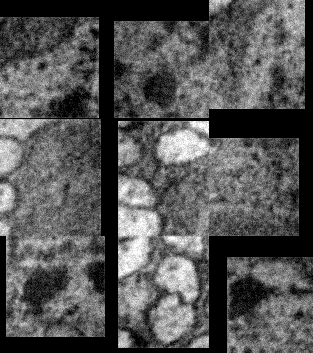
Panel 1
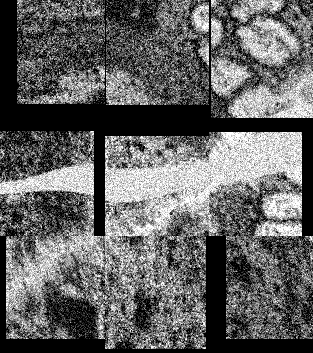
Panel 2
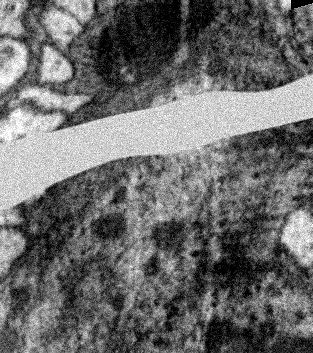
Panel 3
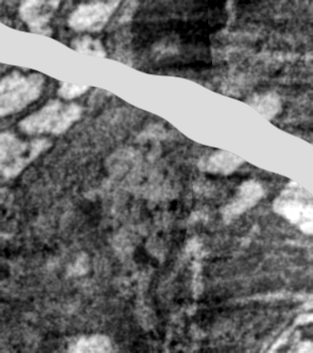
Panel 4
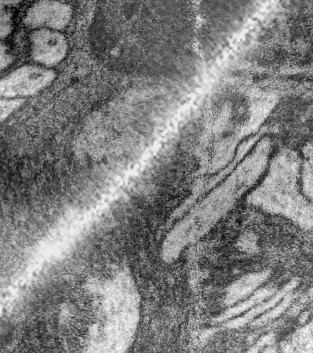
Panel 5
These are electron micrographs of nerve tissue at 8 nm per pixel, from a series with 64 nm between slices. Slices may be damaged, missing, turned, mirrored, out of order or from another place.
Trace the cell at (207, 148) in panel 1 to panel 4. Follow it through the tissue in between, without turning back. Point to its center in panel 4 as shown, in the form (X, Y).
(5, 153)

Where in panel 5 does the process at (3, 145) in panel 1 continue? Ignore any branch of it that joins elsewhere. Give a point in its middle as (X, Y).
(49, 13)

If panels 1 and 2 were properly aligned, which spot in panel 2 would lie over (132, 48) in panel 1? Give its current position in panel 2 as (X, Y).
(169, 260)

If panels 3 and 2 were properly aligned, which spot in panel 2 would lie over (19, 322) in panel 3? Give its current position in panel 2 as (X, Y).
(300, 294)

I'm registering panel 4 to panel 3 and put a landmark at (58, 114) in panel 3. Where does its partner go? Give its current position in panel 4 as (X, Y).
(58, 135)

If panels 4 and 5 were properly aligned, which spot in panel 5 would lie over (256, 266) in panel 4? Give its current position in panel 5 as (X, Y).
(257, 257)

